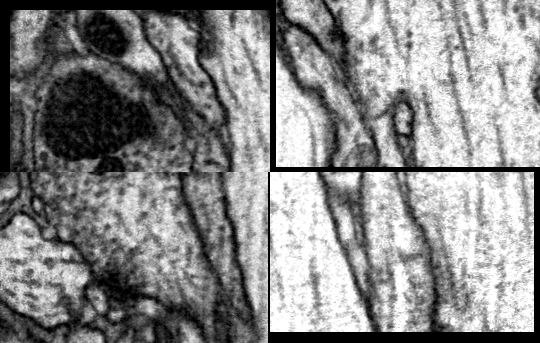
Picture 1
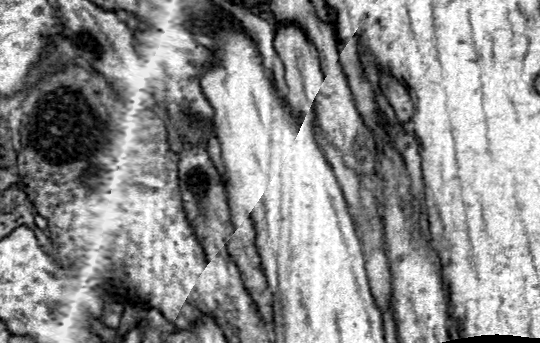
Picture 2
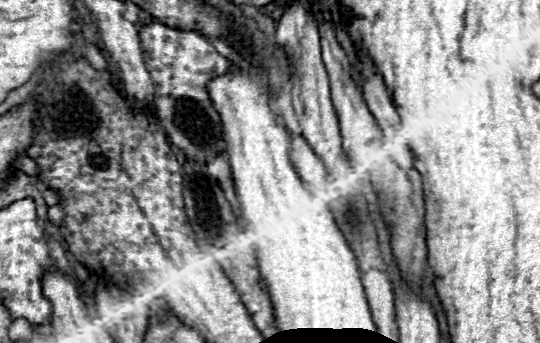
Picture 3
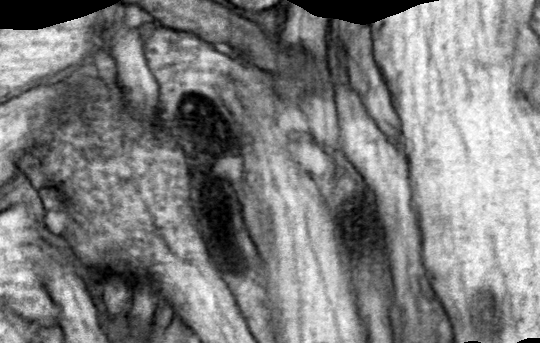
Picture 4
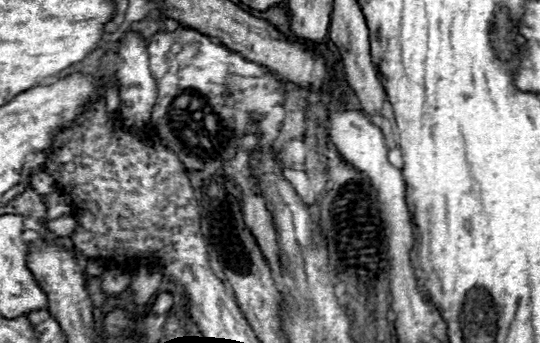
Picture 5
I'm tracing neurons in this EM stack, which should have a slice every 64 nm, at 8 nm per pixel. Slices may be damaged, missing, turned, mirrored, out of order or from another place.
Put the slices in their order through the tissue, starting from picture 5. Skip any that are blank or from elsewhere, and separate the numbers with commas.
5, 4, 3, 2, 1

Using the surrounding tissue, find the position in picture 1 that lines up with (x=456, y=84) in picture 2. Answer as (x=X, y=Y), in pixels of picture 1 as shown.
(x=453, y=91)

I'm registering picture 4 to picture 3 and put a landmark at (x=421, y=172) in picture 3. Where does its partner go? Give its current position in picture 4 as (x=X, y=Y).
(x=418, y=181)

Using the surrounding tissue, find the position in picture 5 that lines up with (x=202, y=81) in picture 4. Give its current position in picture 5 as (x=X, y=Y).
(x=200, y=76)

